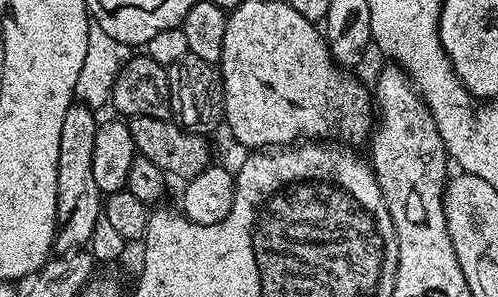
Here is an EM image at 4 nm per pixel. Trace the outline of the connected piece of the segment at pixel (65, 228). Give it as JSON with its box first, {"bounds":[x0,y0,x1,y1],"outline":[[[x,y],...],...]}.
{"bounds":[55,101,102,252],"outline":[[[76,101],[66,109],[62,137],[58,141],[58,205],[56,206],[55,250],[79,252],[87,248],[98,217],[102,214],[102,196],[94,182],[94,137],[98,126],[97,112]]]}

